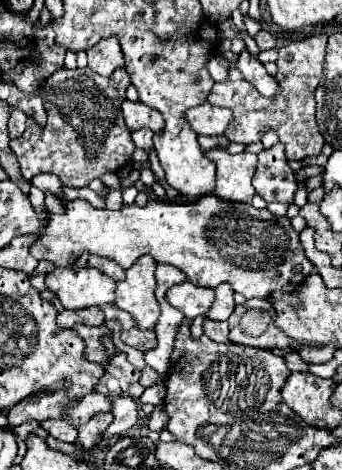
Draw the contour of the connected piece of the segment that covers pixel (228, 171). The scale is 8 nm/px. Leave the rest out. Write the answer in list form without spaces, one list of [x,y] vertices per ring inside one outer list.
[[[226,148],[208,150],[206,156],[216,164],[216,188],[214,194],[228,202],[252,202],[254,186],[252,176],[256,172],[256,154],[228,154]]]

